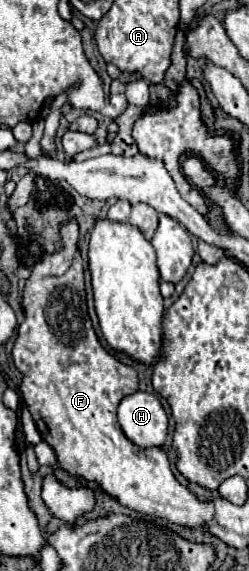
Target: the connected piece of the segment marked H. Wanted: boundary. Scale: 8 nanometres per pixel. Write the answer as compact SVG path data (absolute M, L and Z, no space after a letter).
M135 392L127 396L117 414L121 430L139 448L163 446L167 440L167 414L157 396L147 392Z

